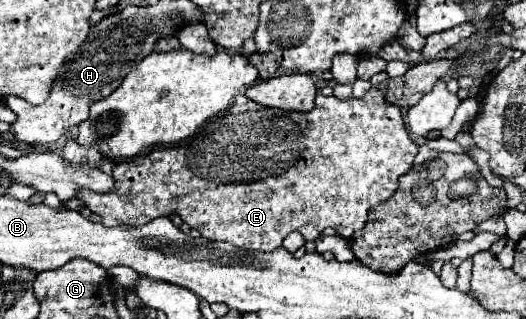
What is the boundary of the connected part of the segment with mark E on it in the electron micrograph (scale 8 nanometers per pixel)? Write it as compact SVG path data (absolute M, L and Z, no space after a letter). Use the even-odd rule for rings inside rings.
M371 88L363 98L347 98L347 100L339 100L335 96L323 96L323 94L317 94L317 106L309 112L287 112L287 110L277 110L277 108L267 108L267 106L261 106L253 100L249 100L247 96L239 94L231 108L227 108L227 120L223 120L223 124L227 124L227 128L231 128L231 136L227 136L227 140L219 140L219 144L211 144L211 148L207 148L207 152L203 152L203 130L199 130L195 136L187 138L183 144L177 144L177 146L161 146L161 148L155 148L147 154L141 154L141 156L135 156L135 160L121 160L121 162L115 162L113 166L113 172L111 176L115 178L115 186L113 190L109 192L87 192L87 190L81 190L77 192L77 198L93 212L101 218L101 222L107 226L107 228L113 228L113 226L119 226L119 224L127 224L127 226L139 226L139 224L147 224L159 216L171 216L171 214L177 214L181 216L181 220L185 224L189 224L193 230L199 230L203 238L207 240L223 240L223 242L231 242L231 244L237 244L239 248L245 248L245 250L261 250L261 252L271 252L275 248L281 246L281 242L285 240L285 236L293 230L301 232L305 240L317 240L317 236L325 230L325 228L335 228L337 234L341 238L349 238L353 232L357 232L359 228L365 226L367 222L367 212L369 208L381 204L383 200L389 200L395 190L397 190L397 180L399 176L407 174L409 168L413 166L413 158L415 154L419 152L419 146L411 140L407 128L405 128L405 122L403 122L403 116L401 116L401 110L393 104L387 104L385 102L385 96L377 90L377 88ZM223 168L231 168L231 172L239 172L239 168L275 168L275 172L271 172L271 176L267 176L267 180L247 180L247 184L223 184L223 180L207 180L207 176L199 176L199 172L223 172Z

